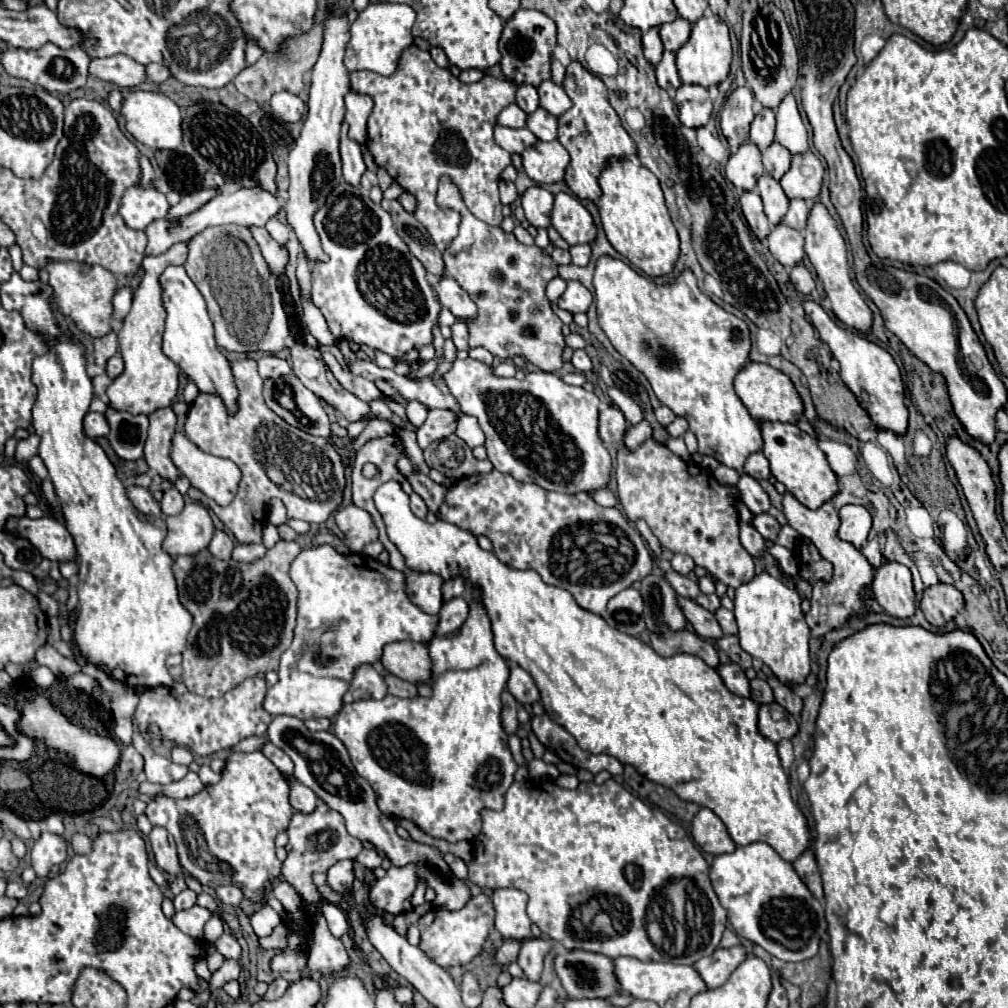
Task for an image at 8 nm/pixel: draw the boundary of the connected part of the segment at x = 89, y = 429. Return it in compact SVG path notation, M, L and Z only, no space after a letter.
M88 413L84 417L84 433L90 439L98 439L98 437L106 437L110 433L108 421L104 417L104 413Z

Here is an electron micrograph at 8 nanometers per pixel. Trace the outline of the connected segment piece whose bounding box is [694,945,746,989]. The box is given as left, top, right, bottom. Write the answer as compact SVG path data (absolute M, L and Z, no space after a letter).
M730 947L730 949L716 949L712 955L698 959L694 963L694 969L702 977L708 989L716 989L728 981L732 971L746 959L746 949Z

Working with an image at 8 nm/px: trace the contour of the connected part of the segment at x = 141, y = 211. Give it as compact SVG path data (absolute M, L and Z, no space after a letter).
M130 187L120 199L120 217L130 229L144 229L152 219L166 217L170 205L162 193L156 189L136 189Z

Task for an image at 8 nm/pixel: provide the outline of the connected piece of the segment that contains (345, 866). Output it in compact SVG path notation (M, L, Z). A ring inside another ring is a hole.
M340 861L328 869L328 885L340 893L340 883L354 883L352 861Z

